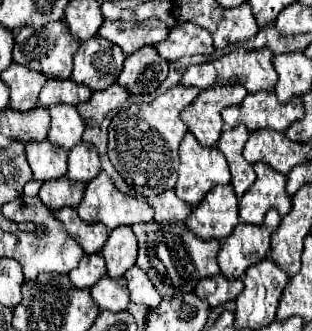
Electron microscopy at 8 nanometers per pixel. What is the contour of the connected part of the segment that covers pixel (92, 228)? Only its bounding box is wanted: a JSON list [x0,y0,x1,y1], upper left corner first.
[55,207,109,255]

